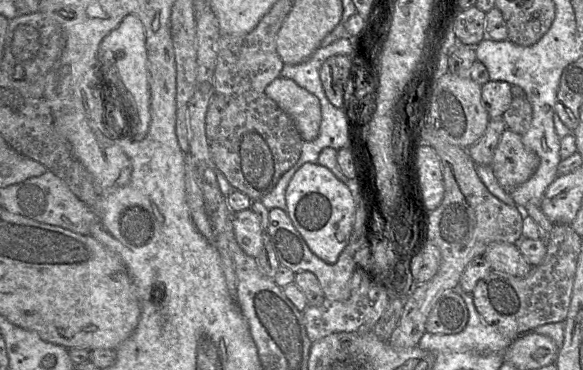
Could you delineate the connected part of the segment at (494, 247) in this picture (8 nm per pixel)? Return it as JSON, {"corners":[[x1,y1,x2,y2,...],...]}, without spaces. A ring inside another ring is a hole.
{"corners":[[504,242,491,243,484,254,492,271,506,273,511,276,523,277,532,266,525,260,517,244]]}

